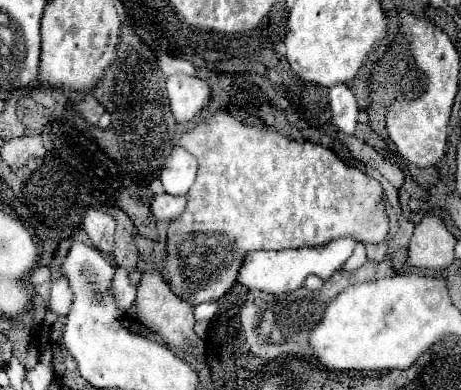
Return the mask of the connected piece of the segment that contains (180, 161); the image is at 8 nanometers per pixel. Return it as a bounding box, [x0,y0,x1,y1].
[161,148,197,194]

